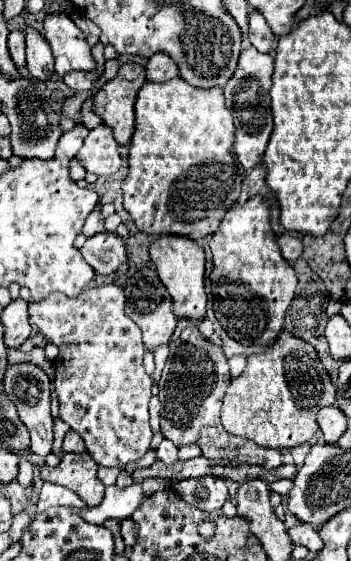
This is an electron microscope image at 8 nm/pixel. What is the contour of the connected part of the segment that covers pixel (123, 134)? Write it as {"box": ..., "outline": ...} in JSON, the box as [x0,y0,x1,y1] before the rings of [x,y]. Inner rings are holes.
{"box":[94,64,146,146],"outline":[[[122,64],[118,74],[94,96],[94,112],[114,130],[114,138],[122,146],[126,146],[132,138],[134,102],[144,82],[146,74],[142,66]]]}

